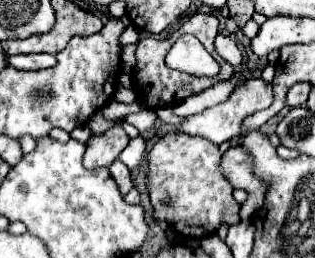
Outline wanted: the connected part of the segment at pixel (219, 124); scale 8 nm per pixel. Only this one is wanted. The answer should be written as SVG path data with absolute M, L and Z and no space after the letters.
M251 78L243 84L239 84L231 96L221 102L221 104L215 104L211 108L205 108L203 112L195 114L195 116L187 116L183 118L183 122L177 126L179 132L183 134L191 134L191 136L201 136L205 140L211 140L213 144L220 145L225 141L230 140L231 137L239 136L241 133L241 124L247 116L255 114L257 110L263 110L263 108L269 108L269 104L273 102L273 88L269 82L261 80L261 78Z

